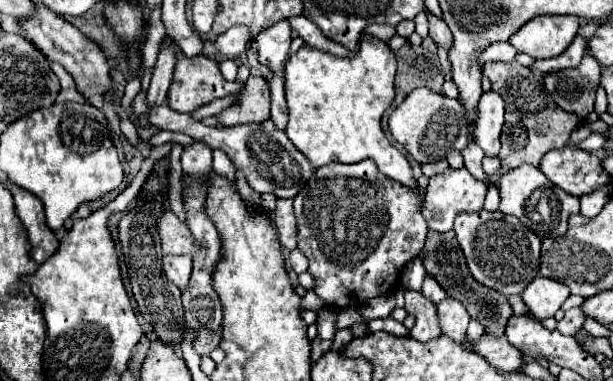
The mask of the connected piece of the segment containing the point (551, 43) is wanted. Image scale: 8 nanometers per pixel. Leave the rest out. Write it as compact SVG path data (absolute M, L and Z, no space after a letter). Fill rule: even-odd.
M534 18L534 22L522 26L510 44L534 60L560 56L576 38L580 28L578 18Z

